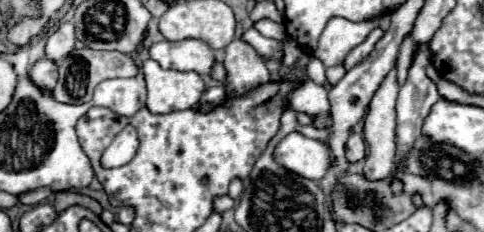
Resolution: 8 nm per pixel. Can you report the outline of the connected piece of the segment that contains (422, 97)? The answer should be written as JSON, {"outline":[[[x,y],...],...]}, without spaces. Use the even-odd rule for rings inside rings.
{"outline":[[[425,46],[413,66],[409,68],[407,82],[399,90],[397,98],[397,158],[401,160],[405,152],[413,146],[415,138],[421,136],[423,120],[427,118],[431,106],[439,100],[435,84],[427,78],[425,66],[431,62],[431,52]]]}

